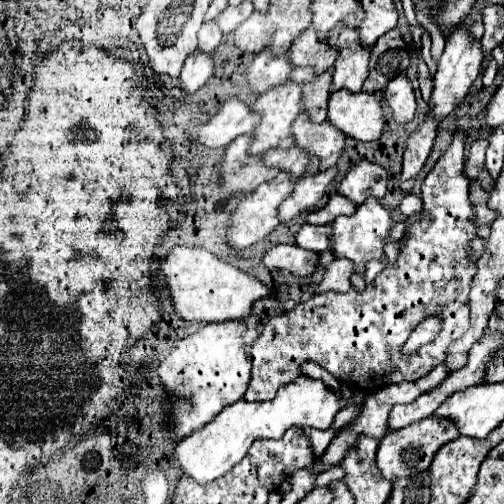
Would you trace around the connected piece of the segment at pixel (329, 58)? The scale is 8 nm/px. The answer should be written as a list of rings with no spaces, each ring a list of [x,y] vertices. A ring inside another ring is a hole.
[[[308,28],[292,42],[286,56],[296,66],[314,66],[316,72],[324,72],[334,66],[338,50],[326,42],[320,42],[316,30]]]

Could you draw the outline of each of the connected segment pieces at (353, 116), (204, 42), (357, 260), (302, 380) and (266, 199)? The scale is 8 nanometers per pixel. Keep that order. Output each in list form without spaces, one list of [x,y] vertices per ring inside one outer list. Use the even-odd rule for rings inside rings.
[[[338,90],[328,102],[328,122],[332,122],[346,136],[360,142],[372,142],[384,130],[384,96],[376,92]]]
[[[204,22],[200,32],[198,32],[198,40],[200,40],[200,50],[204,52],[214,52],[218,48],[218,44],[222,42],[222,32],[218,28],[218,22]]]
[[[368,198],[364,204],[360,204],[356,208],[354,216],[340,216],[340,218],[336,218],[336,222],[332,222],[332,228],[334,228],[332,254],[336,258],[350,258],[356,264],[356,272],[362,274],[366,262],[386,260],[384,244],[386,244],[386,236],[390,234],[394,224],[396,222],[392,218],[392,210],[386,208],[380,200]]]
[[[300,376],[296,382],[282,386],[276,398],[270,402],[238,400],[230,406],[224,406],[224,410],[220,410],[220,414],[214,416],[214,420],[210,420],[206,426],[202,426],[200,430],[192,432],[188,438],[178,442],[172,456],[172,460],[178,462],[178,468],[174,468],[174,472],[190,476],[198,484],[208,484],[224,476],[228,470],[232,470],[246,456],[254,440],[258,438],[278,440],[292,426],[296,428],[310,426],[318,430],[328,430],[340,408],[342,404],[338,396],[330,392],[320,380]]]
[[[280,172],[274,180],[264,182],[262,186],[258,186],[258,190],[254,190],[252,194],[248,194],[240,202],[240,206],[234,210],[232,226],[230,226],[230,232],[228,232],[228,244],[234,246],[234,248],[246,248],[246,246],[252,246],[252,244],[264,240],[280,224],[278,208],[292,194],[294,184],[296,184],[296,178],[292,178],[286,172]]]

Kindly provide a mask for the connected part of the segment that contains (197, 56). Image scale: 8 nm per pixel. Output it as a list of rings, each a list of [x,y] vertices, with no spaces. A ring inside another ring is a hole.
[[[200,50],[192,52],[184,62],[184,70],[180,72],[182,88],[188,94],[194,94],[200,88],[200,84],[204,84],[212,76],[212,68],[214,68],[214,54],[204,54]]]

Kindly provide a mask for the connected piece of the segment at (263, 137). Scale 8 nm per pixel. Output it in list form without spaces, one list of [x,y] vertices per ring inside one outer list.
[[[286,82],[260,94],[252,104],[252,110],[262,112],[256,138],[250,146],[250,154],[264,154],[270,148],[294,146],[294,134],[290,130],[296,116],[302,112],[300,84]]]

